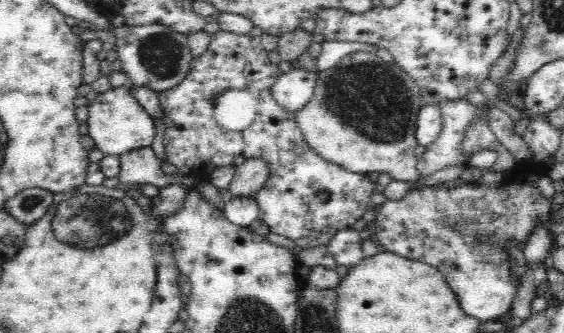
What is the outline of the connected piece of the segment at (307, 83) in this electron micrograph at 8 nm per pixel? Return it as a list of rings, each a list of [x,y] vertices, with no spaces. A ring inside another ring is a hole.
[[[291,68],[274,81],[273,87],[270,88],[271,96],[279,106],[295,113],[313,96],[316,74],[315,71]]]

